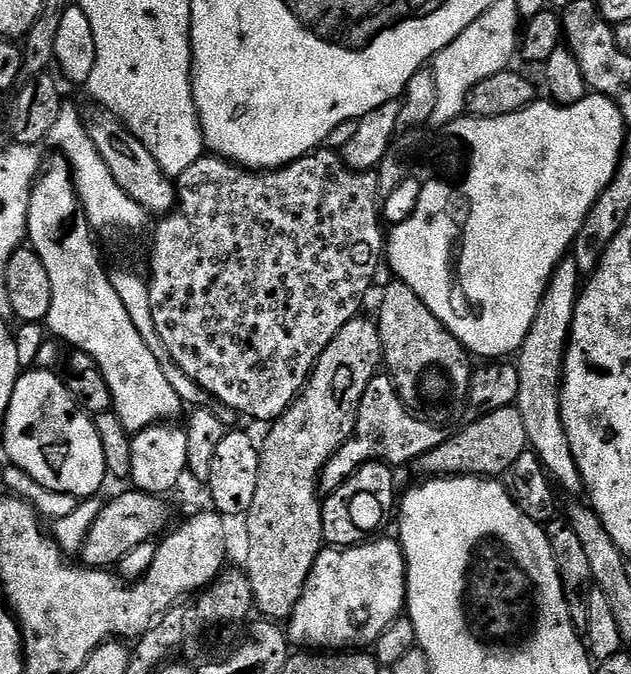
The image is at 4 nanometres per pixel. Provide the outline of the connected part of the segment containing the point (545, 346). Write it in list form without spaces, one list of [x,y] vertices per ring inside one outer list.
[[[571,258],[561,260],[538,306],[534,326],[530,326],[530,334],[526,334],[519,352],[514,356],[518,370],[518,398],[514,407],[518,414],[522,414],[522,422],[526,422],[528,447],[536,453],[542,466],[561,489],[564,487],[566,491],[578,494],[584,492],[584,483],[578,462],[574,462],[574,454],[570,450],[570,440],[566,438],[566,428],[562,426],[560,386],[564,383],[564,355],[568,349],[568,337],[572,335],[574,310],[581,287],[582,274],[578,270],[578,262]]]

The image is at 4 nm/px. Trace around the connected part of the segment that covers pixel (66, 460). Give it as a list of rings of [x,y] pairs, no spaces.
[[[28,370],[14,386],[4,428],[4,452],[34,482],[77,498],[92,498],[106,481],[95,419],[77,404],[55,371]]]

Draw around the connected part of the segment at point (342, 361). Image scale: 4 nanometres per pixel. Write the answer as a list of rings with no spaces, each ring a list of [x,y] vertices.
[[[357,318],[346,322],[338,334],[322,350],[317,358],[314,370],[308,375],[306,386],[300,395],[283,414],[271,421],[268,437],[260,448],[260,469],[258,470],[258,490],[254,490],[254,502],[250,502],[250,510],[246,517],[248,523],[248,568],[246,575],[252,588],[252,599],[255,611],[269,616],[272,620],[287,621],[292,611],[298,606],[298,598],[302,598],[302,590],[306,586],[306,578],[310,578],[310,570],[325,547],[322,534],[322,493],[320,491],[320,475],[330,462],[333,454],[356,431],[356,419],[360,413],[362,394],[366,394],[366,386],[381,371],[384,364],[382,338],[375,319]]]

